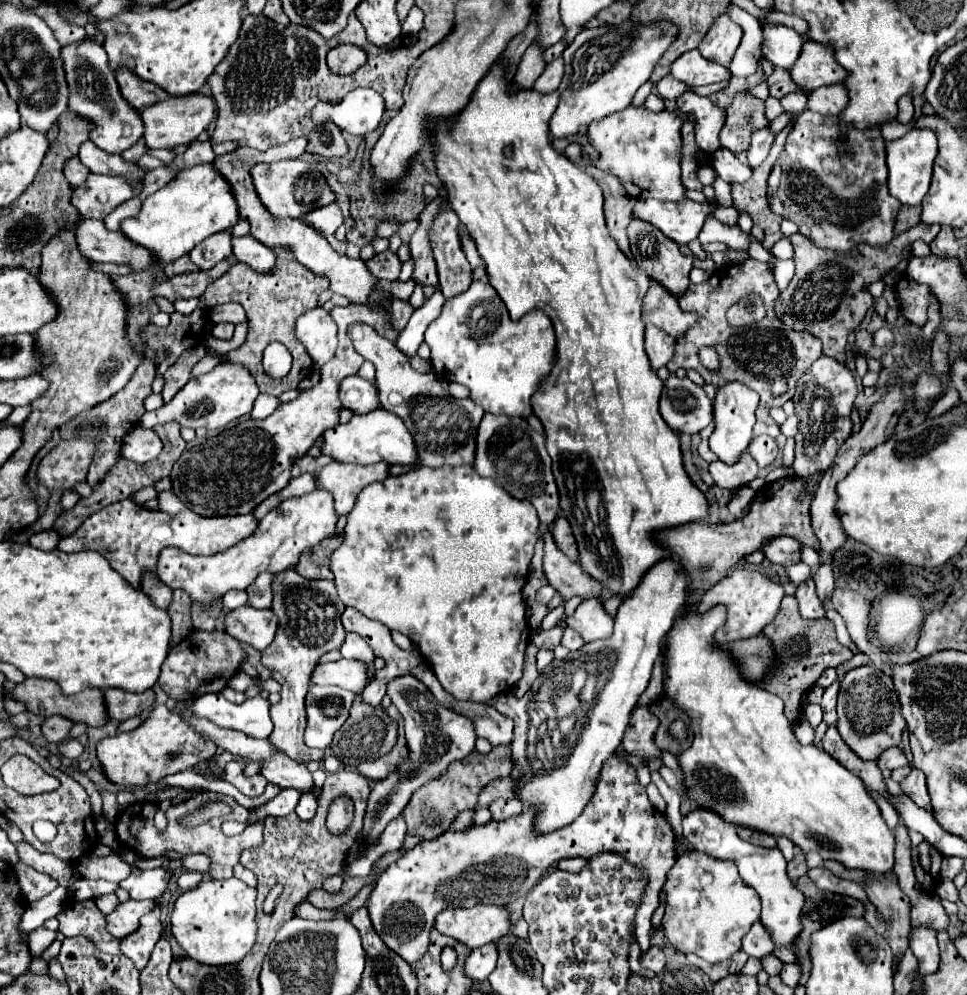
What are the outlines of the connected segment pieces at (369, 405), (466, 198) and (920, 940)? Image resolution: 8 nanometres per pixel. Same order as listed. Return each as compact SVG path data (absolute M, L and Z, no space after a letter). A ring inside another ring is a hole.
M357 375L343 379L341 389L339 389L339 399L343 407L353 409L355 413L367 413L379 407L375 385L371 385L369 381L363 381Z
M497 61L493 65L493 69L489 71L489 75L485 75L485 79L475 89L467 109L461 111L457 117L435 127L433 147L437 151L433 153L433 159L437 165L439 179L445 185L449 205L457 213L459 221L463 223L463 227L467 229L471 239L475 241L477 251L485 263L489 283L495 287L495 291L499 293L499 297L507 305L511 319L519 321L529 311L541 309L551 319L551 323L555 327L557 363L555 363L553 373L545 379L541 391L533 397L533 413L541 419L545 433L547 433L547 451L553 459L553 475L555 475L555 483L559 487L559 505L561 505L563 517L567 517L567 521L571 523L571 529L573 529L573 535L577 541L581 569L589 577L601 581L601 585L607 587L611 595L621 595L623 599L627 599L631 595L631 591L641 583L643 575L653 565L671 557L671 551L655 539L655 533L669 529L669 527L685 525L685 523L705 521L705 519L709 519L711 507L709 507L709 501L705 499L705 495L693 485L693 481L689 479L689 475L685 471L679 435L675 431L671 431L669 425L665 425L665 419L659 413L659 399L661 399L661 391L663 391L663 381L655 375L655 371L651 369L651 365L645 357L645 345L643 345L645 323L641 321L641 305L643 305L643 297L645 297L651 281L645 279L645 275L633 265L633 261L617 247L617 243L609 235L609 229L607 229L605 217L603 217L603 195L601 195L601 187L597 185L597 181L593 181L593 177L589 177L585 171L581 171L581 167L573 165L567 157L559 155L551 147L549 117L557 109L557 101L559 101L557 93L539 95L539 93L523 91L523 93L509 95L507 93L509 81L505 81L503 73L505 73L505 65L503 65L503 61ZM509 143L513 145L513 157L503 155L503 147Z
M911 927L909 943L919 959L919 975L933 975L939 969L939 947L937 947L937 931L929 927Z

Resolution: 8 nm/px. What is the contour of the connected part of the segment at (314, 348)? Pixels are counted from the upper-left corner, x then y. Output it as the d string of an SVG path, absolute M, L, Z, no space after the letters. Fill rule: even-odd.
M315 307L295 321L295 339L305 347L315 367L321 367L333 359L337 349L337 325L323 307Z

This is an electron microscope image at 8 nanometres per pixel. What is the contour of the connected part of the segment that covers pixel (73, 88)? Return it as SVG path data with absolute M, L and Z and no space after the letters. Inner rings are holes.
M91 39L75 41L61 47L61 61L65 67L65 79L69 85L69 105L67 109L89 119L95 127L89 133L89 139L107 153L121 153L135 145L143 135L143 119L137 109L133 109L121 95L113 71L109 69L107 53L101 45Z

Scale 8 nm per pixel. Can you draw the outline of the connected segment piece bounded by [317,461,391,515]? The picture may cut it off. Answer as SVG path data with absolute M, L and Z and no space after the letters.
M329 463L317 473L317 485L321 489L329 489L335 497L337 515L347 515L353 509L357 495L363 487L375 481L383 481L389 477L387 463L375 465L345 465L345 463Z

